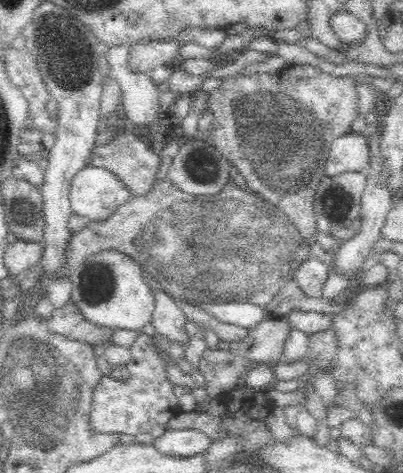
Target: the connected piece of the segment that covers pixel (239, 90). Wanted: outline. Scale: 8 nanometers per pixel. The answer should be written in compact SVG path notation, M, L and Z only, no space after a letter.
M291 65L276 73L249 74L242 71L230 74L220 86L207 87L207 90L207 108L213 122L210 128L205 129L206 141L232 163L239 182L246 189L285 212L301 240L312 244L318 232L314 198L324 177L328 151L335 138L352 132L352 123L359 116L358 87L354 76L338 77L312 65Z

